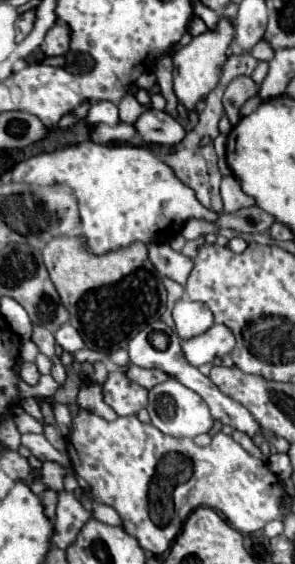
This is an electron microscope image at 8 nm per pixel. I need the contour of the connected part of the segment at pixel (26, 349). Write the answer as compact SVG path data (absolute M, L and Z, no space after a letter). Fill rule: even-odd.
M23 341L21 343L21 361L25 363L25 361L35 361L35 357L37 357L37 353L39 353L39 349L37 349L37 345L33 343L33 341Z

